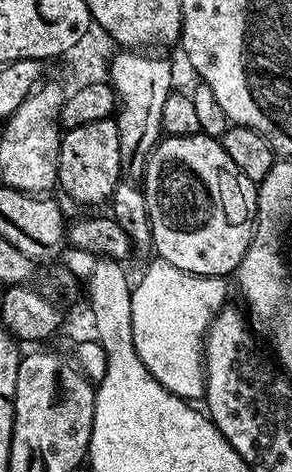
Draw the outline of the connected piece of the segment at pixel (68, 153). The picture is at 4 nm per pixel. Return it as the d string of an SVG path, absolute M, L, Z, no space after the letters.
M112 117L100 118L62 133L61 151L57 157L57 180L60 189L65 189L75 201L85 206L108 203L122 178L119 128Z

